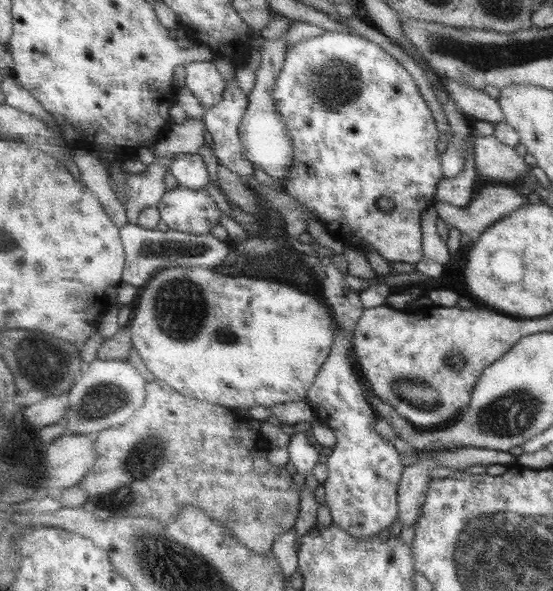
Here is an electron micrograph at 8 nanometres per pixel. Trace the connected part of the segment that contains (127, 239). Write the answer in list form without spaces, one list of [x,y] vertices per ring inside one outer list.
[[[129,222],[122,228],[122,238],[128,253],[128,264],[124,273],[124,283],[143,290],[159,272],[182,265],[205,266],[221,269],[221,262],[233,254],[229,243],[221,241],[212,234],[195,235],[175,229],[166,232],[161,229],[147,229],[137,223]]]

